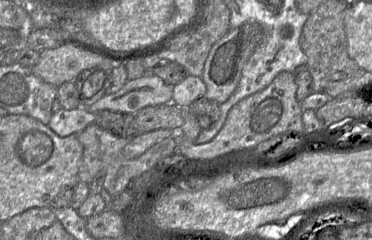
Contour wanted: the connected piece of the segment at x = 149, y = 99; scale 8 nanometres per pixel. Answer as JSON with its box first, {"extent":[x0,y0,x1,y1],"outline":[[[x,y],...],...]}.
{"extent":[86,73,173,113],"outline":[[[145,73],[137,79],[128,79],[119,91],[103,96],[86,109],[91,113],[103,110],[136,113],[147,106],[171,103],[172,96],[173,86],[153,73]]]}

